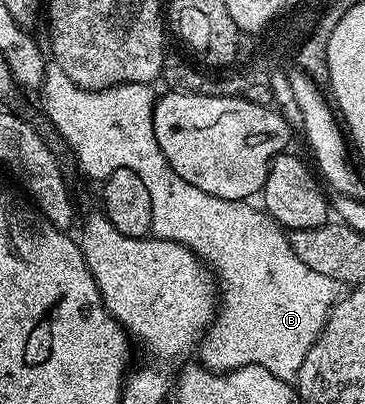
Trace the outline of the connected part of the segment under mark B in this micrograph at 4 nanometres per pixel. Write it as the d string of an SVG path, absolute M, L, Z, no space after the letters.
M49 64L45 68L39 97L50 124L77 157L78 168L87 177L97 180L104 180L119 168L131 168L131 172L147 184L147 193L151 195L152 233L163 240L185 246L215 275L219 287L219 309L213 325L201 339L200 365L216 374L244 366L258 366L267 368L271 376L279 376L279 380L292 383L299 368L303 368L303 360L307 360L307 352L311 352L311 344L315 344L321 335L331 308L342 297L343 287L331 280L331 276L323 276L307 268L307 264L295 256L286 231L264 209L256 210L248 201L219 200L219 196L202 192L195 188L195 184L187 184L187 180L183 180L183 176L167 164L167 156L163 156L159 148L159 140L155 140L153 107L159 94L153 88L147 82L125 82L122 86L108 86L106 90L84 90L71 80L71 76L67 76L67 72L63 72L63 68Z

